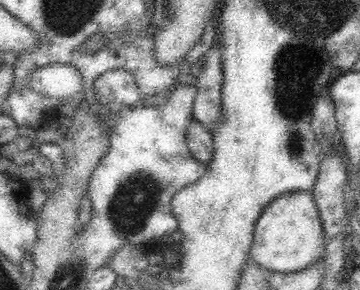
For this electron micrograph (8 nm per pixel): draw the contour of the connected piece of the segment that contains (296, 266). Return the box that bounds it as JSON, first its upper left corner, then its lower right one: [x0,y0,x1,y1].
[250,191,325,273]

